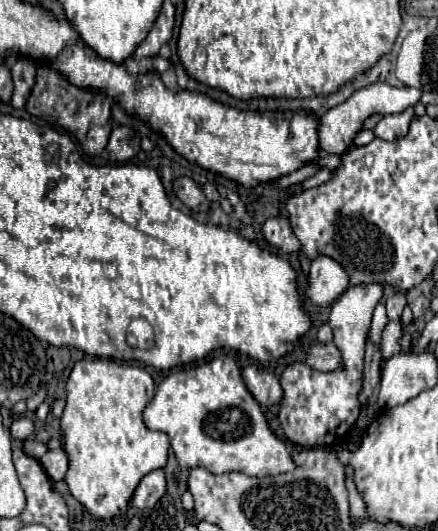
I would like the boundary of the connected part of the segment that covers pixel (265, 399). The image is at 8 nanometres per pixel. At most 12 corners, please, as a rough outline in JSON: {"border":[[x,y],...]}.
{"border":[[242,369],[246,387],[262,407],[280,403],[282,387],[270,371]]}

